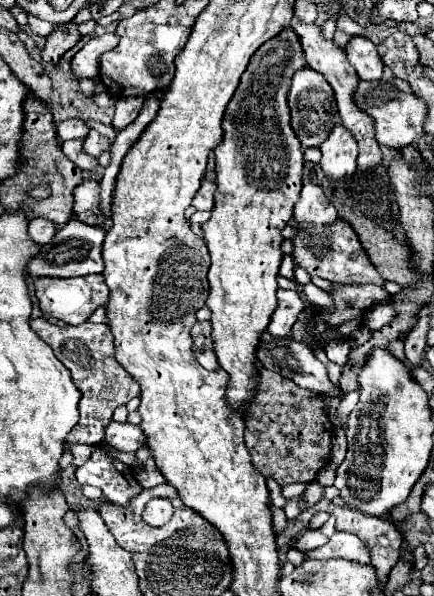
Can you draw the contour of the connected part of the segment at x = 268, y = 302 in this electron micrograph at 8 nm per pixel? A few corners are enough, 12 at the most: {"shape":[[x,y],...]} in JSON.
{"shape":[[290,28],[222,118],[202,224],[226,404],[248,412],[302,190]]}

